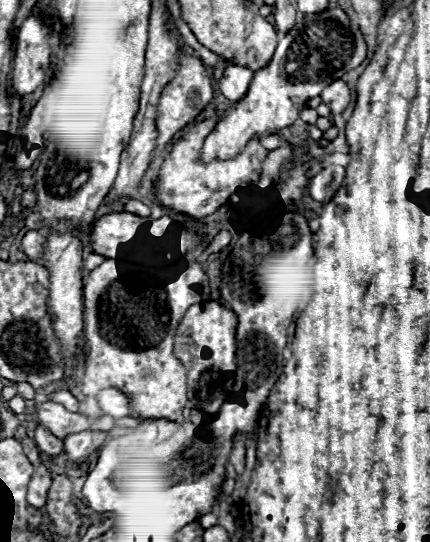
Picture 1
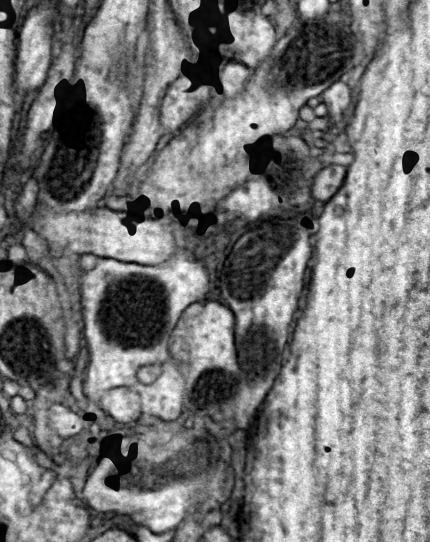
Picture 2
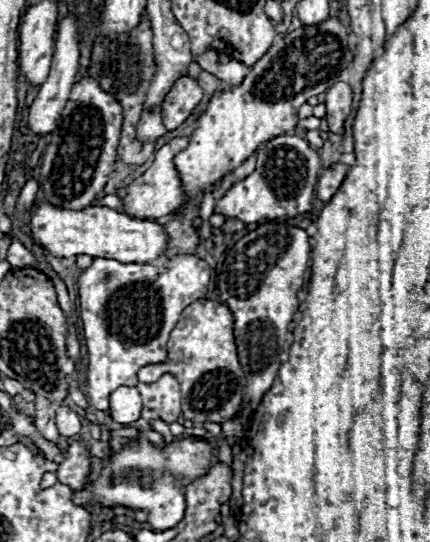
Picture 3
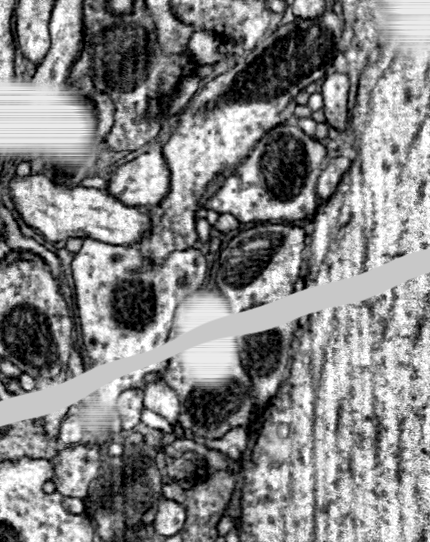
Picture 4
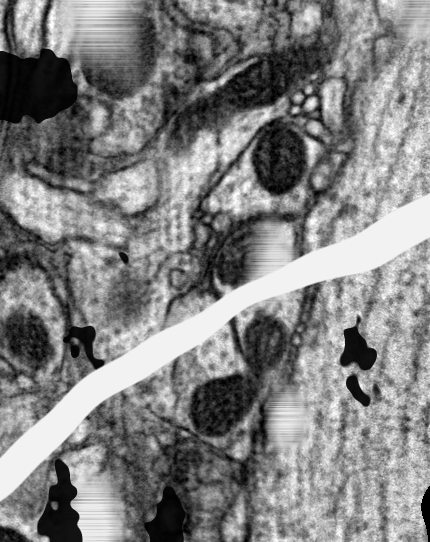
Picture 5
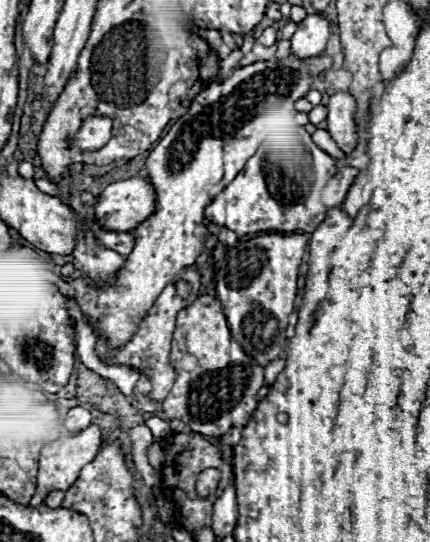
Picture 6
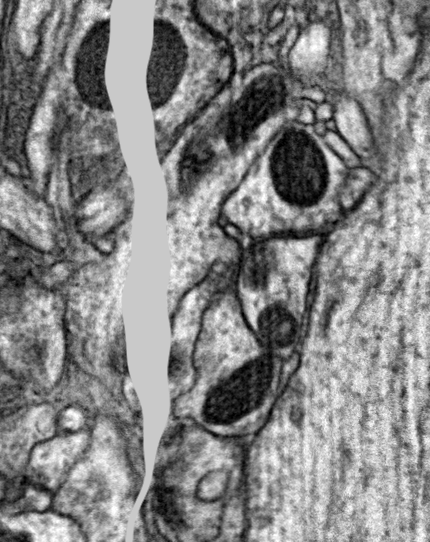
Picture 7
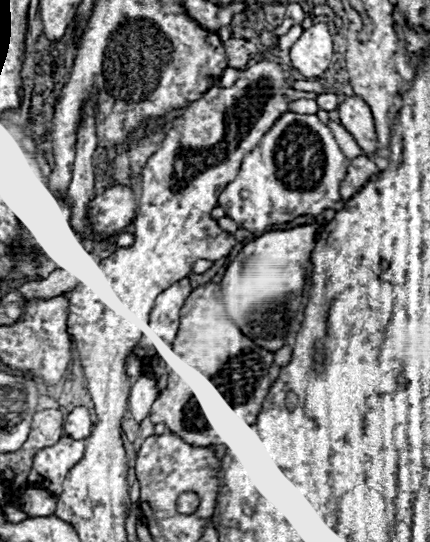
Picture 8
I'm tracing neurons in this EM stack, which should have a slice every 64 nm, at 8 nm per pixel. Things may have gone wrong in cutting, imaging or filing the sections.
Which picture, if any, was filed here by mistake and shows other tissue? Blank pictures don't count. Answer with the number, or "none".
none

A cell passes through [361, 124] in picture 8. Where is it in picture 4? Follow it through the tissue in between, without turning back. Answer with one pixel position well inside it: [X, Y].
[335, 91]

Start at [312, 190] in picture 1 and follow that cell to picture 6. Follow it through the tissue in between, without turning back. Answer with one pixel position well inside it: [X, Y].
[334, 195]

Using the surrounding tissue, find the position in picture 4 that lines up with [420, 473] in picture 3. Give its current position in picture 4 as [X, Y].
[422, 482]

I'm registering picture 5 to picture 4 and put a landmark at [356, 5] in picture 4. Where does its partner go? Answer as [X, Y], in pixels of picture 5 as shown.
[353, 8]

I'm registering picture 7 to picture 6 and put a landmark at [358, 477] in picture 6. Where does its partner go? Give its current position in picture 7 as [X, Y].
[366, 477]

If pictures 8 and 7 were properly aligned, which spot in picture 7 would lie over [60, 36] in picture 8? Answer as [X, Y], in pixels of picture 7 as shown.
[35, 45]

